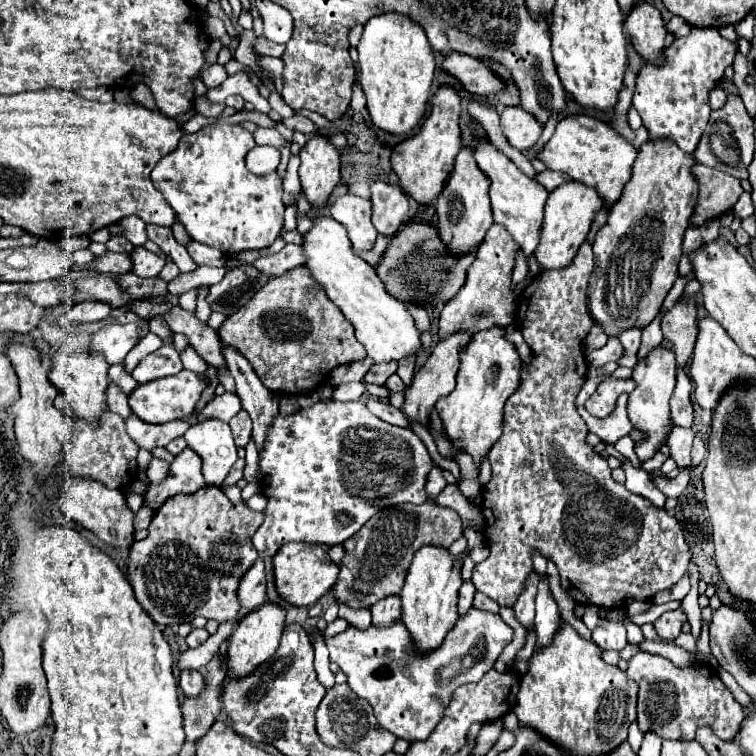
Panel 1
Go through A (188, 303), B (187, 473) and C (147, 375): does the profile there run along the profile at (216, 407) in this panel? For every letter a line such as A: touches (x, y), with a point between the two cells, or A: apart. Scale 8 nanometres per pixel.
A: apart
B: apart
C: apart

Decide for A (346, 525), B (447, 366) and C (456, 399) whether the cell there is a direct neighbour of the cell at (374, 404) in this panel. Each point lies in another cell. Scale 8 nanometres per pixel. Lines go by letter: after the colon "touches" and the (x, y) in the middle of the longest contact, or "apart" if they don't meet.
A: touches (382, 419)
B: touches (405, 415)
C: apart

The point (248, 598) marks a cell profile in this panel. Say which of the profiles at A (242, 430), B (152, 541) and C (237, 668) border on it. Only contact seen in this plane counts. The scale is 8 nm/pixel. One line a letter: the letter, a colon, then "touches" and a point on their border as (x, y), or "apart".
A: apart
B: touches (240, 583)
C: touches (254, 609)

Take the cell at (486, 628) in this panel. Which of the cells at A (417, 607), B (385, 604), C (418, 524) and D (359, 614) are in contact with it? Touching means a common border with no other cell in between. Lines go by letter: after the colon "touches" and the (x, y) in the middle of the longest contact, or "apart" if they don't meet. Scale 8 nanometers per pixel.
A: touches (414, 641)
B: touches (386, 625)
C: apart
D: touches (358, 627)

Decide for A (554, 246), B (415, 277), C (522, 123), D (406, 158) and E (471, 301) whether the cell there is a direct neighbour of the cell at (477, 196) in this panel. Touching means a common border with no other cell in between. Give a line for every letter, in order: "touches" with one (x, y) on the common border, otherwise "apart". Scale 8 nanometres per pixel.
A: apart
B: touches (447, 244)
C: apart
D: touches (449, 174)
E: touches (485, 236)

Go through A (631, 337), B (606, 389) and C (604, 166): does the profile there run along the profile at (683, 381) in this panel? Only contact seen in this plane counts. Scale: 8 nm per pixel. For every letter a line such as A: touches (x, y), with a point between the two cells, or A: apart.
A: apart
B: apart
C: apart

